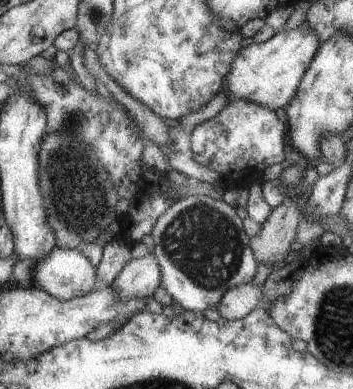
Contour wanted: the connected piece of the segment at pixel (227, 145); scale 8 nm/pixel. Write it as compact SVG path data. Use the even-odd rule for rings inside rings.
M235 98L230 101L214 118L199 124L191 132L190 148L193 159L201 166L207 166L211 170L221 172L223 179L228 180L231 186L249 188L257 180L263 180L264 171L273 164L281 163L288 154L288 123L279 119L276 112L259 106L255 102Z

